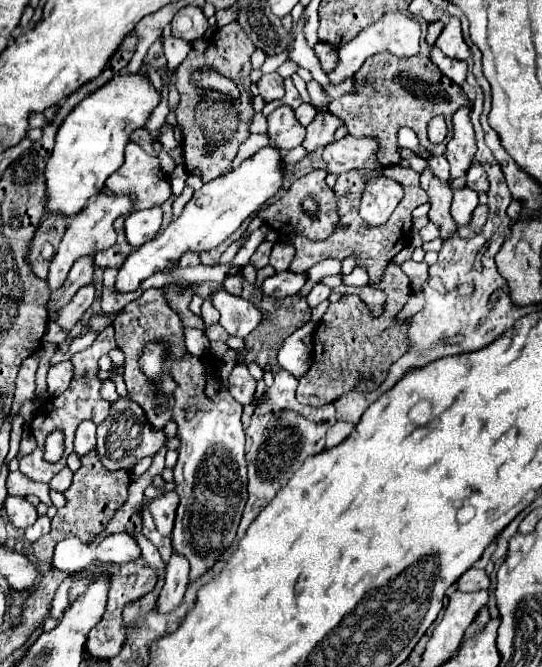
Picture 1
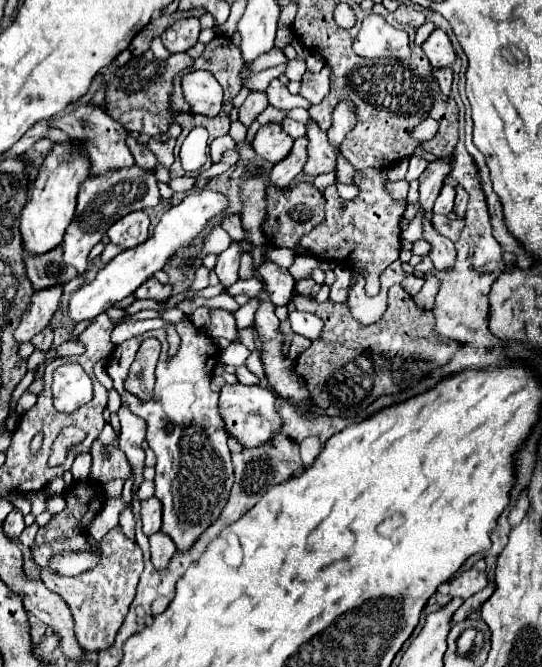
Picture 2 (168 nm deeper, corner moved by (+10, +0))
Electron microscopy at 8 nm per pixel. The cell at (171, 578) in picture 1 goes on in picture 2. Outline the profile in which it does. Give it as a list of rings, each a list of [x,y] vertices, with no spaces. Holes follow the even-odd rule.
[[[162,531],[154,533],[148,537],[150,541],[150,553],[152,553],[152,563],[156,569],[164,569],[170,561],[170,557],[176,551],[176,545],[172,543],[172,539],[168,535],[164,535]]]

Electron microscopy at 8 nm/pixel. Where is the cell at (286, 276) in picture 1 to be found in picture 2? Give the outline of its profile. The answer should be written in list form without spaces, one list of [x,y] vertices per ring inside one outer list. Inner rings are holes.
[[[246,279],[246,281],[236,281],[232,287],[228,287],[226,289],[226,293],[230,295],[230,297],[236,297],[236,295],[248,295],[248,297],[256,297],[258,293],[260,293],[260,281],[258,279]]]

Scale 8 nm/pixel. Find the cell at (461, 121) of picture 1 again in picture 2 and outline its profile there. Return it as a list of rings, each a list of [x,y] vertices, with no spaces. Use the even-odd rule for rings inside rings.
[[[436,159],[432,161],[426,171],[420,175],[420,211],[424,215],[432,213],[432,205],[436,201],[436,195],[440,193],[440,187],[444,185],[446,175],[450,173],[450,163],[446,163],[444,159]]]

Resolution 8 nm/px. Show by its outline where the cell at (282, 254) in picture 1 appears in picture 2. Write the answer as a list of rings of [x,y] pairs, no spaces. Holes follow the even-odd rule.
[[[268,261],[260,267],[260,275],[264,277],[264,283],[268,287],[272,303],[276,307],[288,305],[288,301],[294,293],[294,277],[288,273],[288,269],[282,269],[276,263]]]

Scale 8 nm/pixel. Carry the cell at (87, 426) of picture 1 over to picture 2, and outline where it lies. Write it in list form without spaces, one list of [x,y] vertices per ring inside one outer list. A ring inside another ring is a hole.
[[[80,453],[74,459],[74,465],[72,465],[70,473],[74,475],[76,481],[92,481],[92,475],[90,475],[90,455],[88,453]]]

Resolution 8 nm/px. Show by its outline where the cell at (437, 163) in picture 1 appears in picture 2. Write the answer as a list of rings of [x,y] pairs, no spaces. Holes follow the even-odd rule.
[[[412,155],[410,157],[410,161],[408,161],[408,173],[406,173],[406,181],[412,181],[412,179],[418,179],[420,175],[422,175],[422,171],[424,171],[424,167],[426,167],[428,163],[422,159],[422,157],[418,157],[418,155]]]

